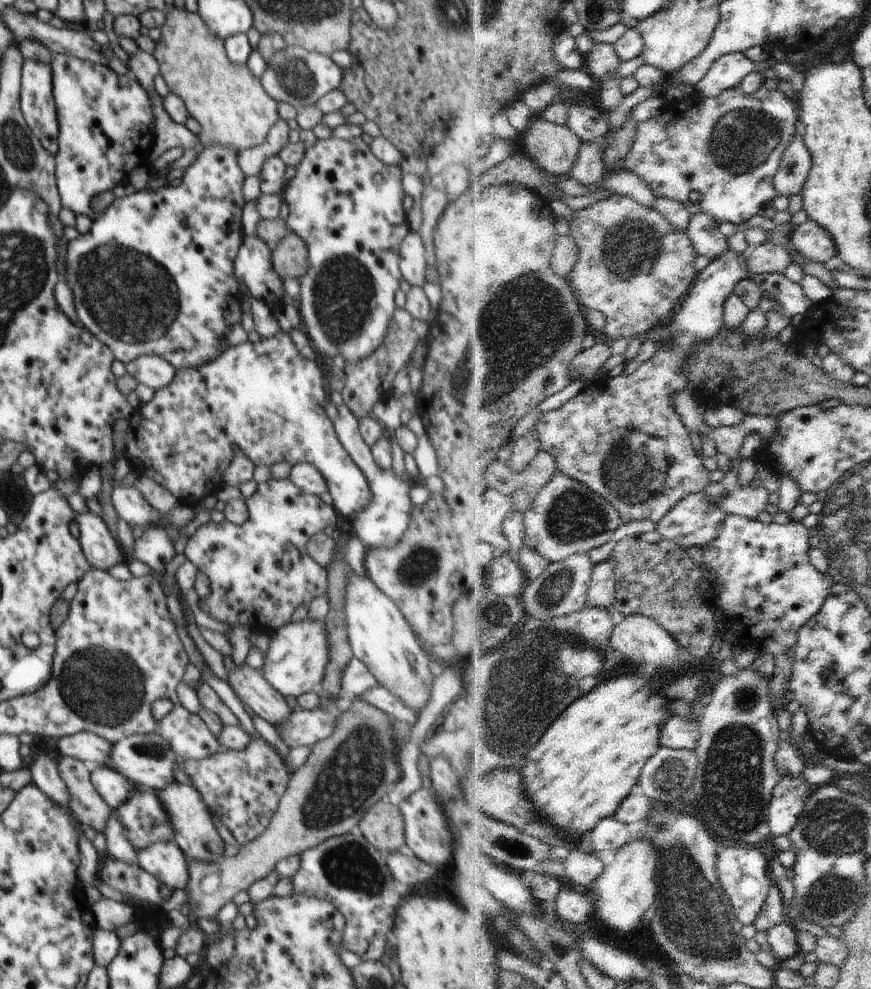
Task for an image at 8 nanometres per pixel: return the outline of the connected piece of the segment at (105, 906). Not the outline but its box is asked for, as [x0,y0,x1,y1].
[93,899,136,933]

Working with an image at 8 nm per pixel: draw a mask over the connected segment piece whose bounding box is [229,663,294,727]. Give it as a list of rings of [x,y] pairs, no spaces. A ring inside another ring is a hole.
[[[246,663],[241,667],[235,664],[229,679],[241,702],[248,704],[256,715],[271,725],[278,727],[286,723],[294,712],[286,703],[285,696],[274,690],[261,671],[249,668]]]

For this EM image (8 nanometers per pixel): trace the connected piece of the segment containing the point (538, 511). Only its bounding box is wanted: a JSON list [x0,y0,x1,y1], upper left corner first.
[525,472,625,563]

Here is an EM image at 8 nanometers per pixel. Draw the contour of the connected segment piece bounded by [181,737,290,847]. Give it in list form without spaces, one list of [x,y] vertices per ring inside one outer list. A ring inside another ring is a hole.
[[[251,737],[250,744],[244,750],[222,749],[208,758],[197,761],[183,760],[181,765],[191,780],[192,786],[202,795],[204,802],[211,810],[211,815],[214,818],[218,817],[222,826],[229,829],[239,847],[252,842],[266,830],[271,818],[277,811],[290,777],[279,752],[263,738],[256,739],[255,737]]]

